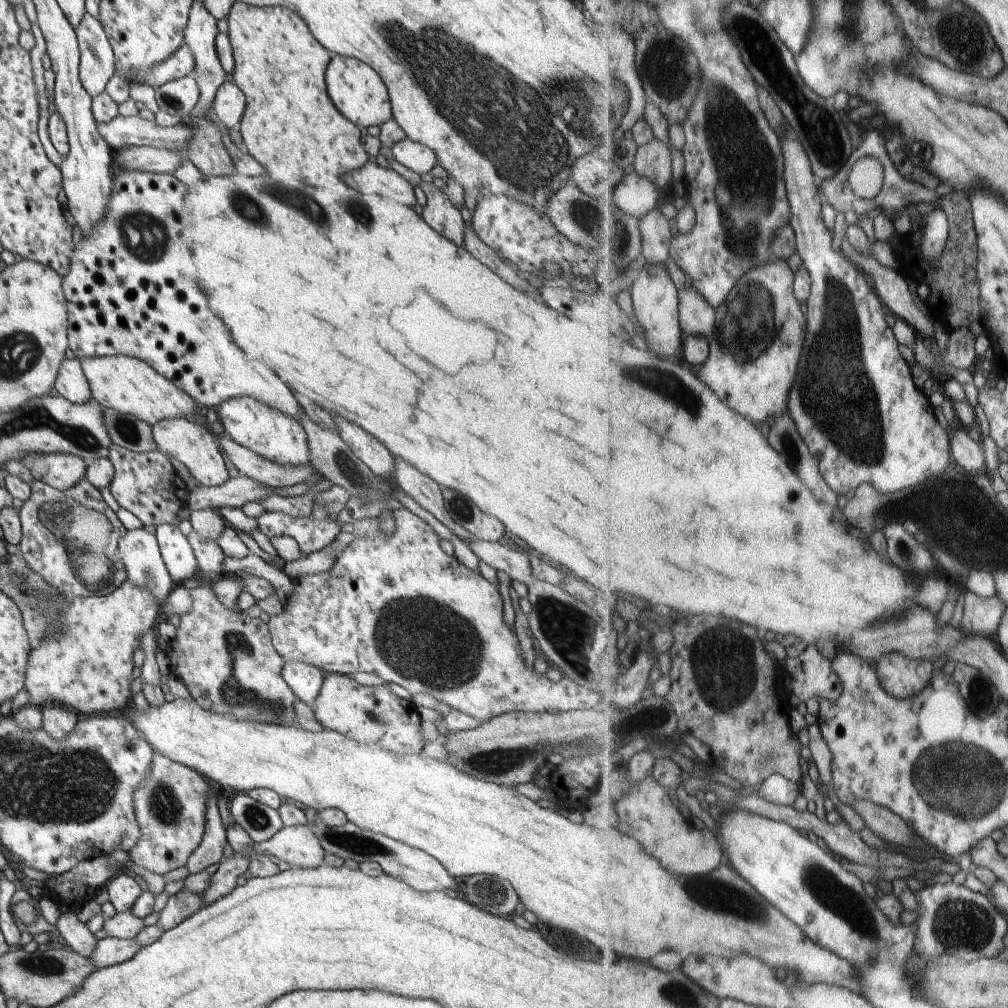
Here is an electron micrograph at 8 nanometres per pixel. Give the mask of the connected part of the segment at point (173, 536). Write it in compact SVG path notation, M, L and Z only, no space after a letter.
M160 524L155 535L164 564L176 584L199 576L190 542L177 524Z

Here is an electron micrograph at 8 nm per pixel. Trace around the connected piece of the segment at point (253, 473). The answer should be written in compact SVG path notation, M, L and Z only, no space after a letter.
M227 434L219 437L218 442L222 448L222 454L232 462L238 472L245 474L264 486L294 486L300 482L310 480L312 476L318 476L318 471L310 466L280 466L274 462L268 462L266 458L254 454L248 448L234 442Z

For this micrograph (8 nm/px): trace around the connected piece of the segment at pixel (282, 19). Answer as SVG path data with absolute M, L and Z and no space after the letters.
M235 1L227 16L228 38L234 58L233 81L246 97L244 114L239 124L243 138L242 147L268 174L268 184L286 186L276 182L276 178L286 176L292 168L302 168L300 176L304 178L306 168L318 168L325 174L340 177L346 172L358 170L368 162L368 153L360 142L360 130L334 106L328 96L325 83L325 70L332 53L320 46L312 34L308 34L308 26L302 22L298 14L292 14L284 6L250 6Z

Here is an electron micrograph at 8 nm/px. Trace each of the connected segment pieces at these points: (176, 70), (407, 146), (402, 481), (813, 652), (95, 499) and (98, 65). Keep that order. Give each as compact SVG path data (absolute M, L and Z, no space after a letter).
M184 42L178 50L165 58L164 62L156 64L150 72L139 72L135 82L147 84L156 89L172 79L189 75L194 70L194 66L196 66L194 56L188 44Z
M410 138L396 142L390 148L394 159L419 175L430 172L437 164L436 154L421 142Z
M395 458L396 468L394 468L394 478L396 484L408 494L417 504L428 510L430 514L435 516L444 526L447 526L458 538L465 542L472 542L476 538L460 524L454 522L449 517L448 511L445 509L443 494L439 484L436 484L429 476L418 472L415 466L406 464L404 460Z
M810 644L799 657L787 659L784 668L792 678L794 693L802 701L814 697L838 700L844 696L846 686L834 668L833 659L822 654L816 644Z
M86 477L63 491L34 480L31 484L30 498L23 502L19 518L22 530L19 555L26 561L29 569L34 574L38 574L48 586L70 596L88 597L112 594L113 590L127 580L116 545L119 538L126 534L127 528L120 522L116 512L105 502L100 490Z
M88 12L74 26L74 30L80 51L80 82L91 97L100 96L116 70L112 45L101 22Z

